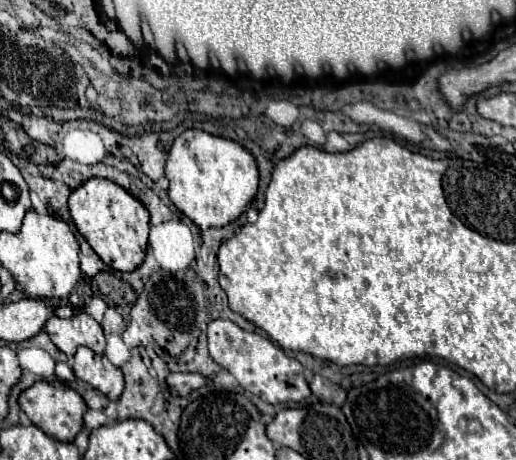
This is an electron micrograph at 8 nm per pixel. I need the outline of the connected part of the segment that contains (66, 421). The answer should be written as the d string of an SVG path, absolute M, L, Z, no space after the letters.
M37 381L33 383L29 389L25 389L19 395L19 407L21 411L27 413L27 417L39 427L45 429L45 433L49 433L49 437L59 439L59 441L73 441L75 435L79 433L83 421L83 413L87 409L83 397L71 389L67 383L59 383L55 381Z

